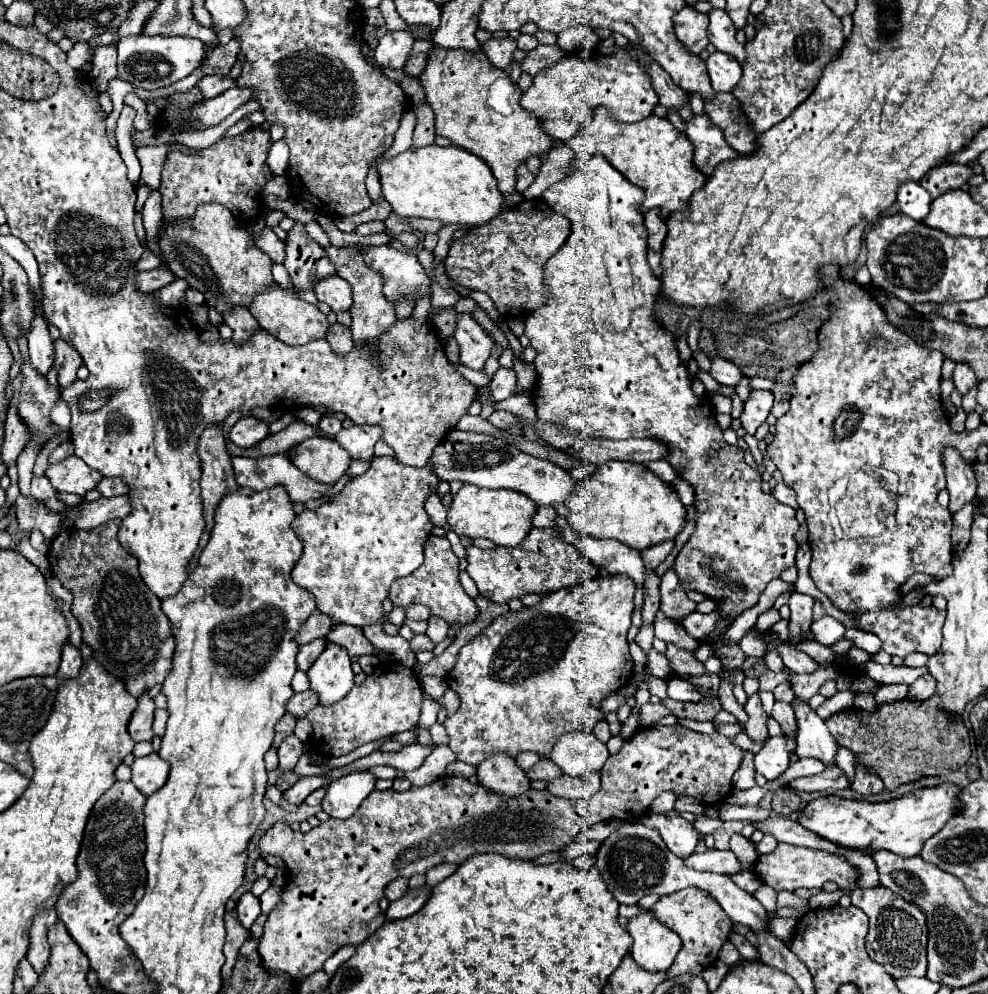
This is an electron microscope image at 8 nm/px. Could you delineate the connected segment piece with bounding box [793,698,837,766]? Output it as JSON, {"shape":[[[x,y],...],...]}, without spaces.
{"shape":[[[793,700],[793,710],[799,722],[797,732],[797,754],[799,756],[813,756],[823,760],[827,766],[835,764],[835,752],[837,742],[829,734],[825,720],[819,718],[819,714],[809,706],[805,700]]]}

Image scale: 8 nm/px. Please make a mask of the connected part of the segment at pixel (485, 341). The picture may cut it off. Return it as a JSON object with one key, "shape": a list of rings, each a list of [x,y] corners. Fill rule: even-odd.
{"shape":[[[457,314],[457,326],[453,338],[459,344],[459,364],[473,370],[483,370],[485,362],[491,358],[495,342],[475,322],[471,314]]]}

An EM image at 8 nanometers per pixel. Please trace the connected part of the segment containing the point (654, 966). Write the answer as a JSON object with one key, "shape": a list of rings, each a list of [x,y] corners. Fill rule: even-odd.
{"shape":[[[651,912],[631,918],[627,930],[633,938],[631,956],[639,968],[649,972],[665,972],[671,968],[681,948],[677,932],[655,920]]]}

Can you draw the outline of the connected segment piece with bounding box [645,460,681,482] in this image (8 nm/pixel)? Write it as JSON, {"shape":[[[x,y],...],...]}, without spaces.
{"shape":[[[659,460],[659,462],[649,462],[645,464],[647,468],[653,468],[655,474],[659,474],[659,478],[665,478],[667,482],[673,482],[673,480],[679,480],[679,472],[667,462],[667,460]]]}

